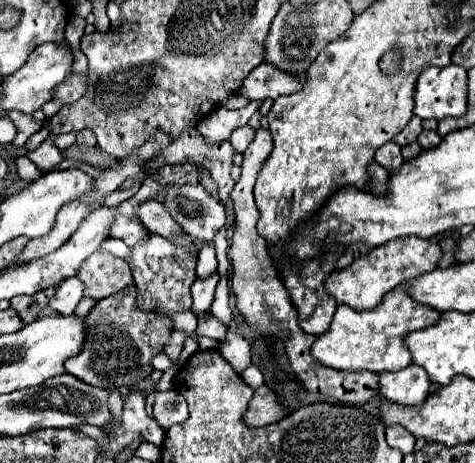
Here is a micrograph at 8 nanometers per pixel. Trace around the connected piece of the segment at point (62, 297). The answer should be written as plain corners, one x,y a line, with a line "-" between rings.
67,278
57,286
55,296
49,300
49,308
53,314
71,314
79,300
83,298
83,284
77,278

